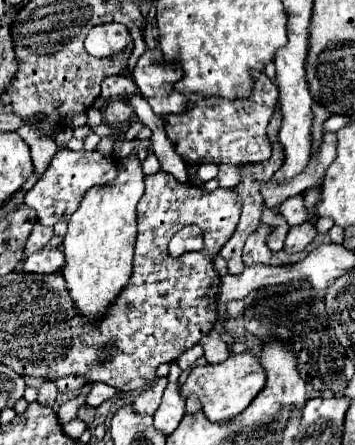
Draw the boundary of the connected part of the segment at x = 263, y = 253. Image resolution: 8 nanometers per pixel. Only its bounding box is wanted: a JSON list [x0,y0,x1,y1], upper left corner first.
[244,223,270,265]

